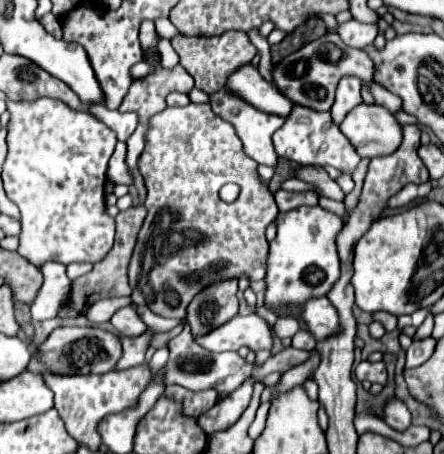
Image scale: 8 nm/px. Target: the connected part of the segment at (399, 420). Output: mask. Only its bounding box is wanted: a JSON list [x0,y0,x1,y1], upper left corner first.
[383,398,411,432]

